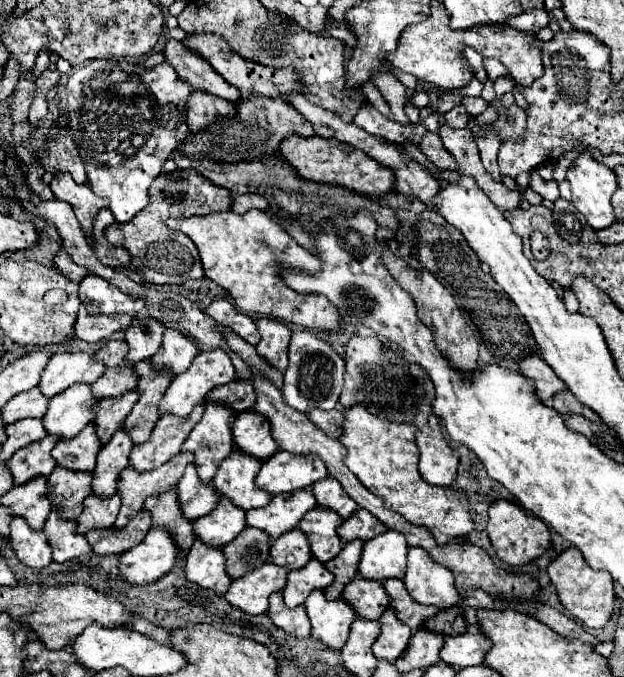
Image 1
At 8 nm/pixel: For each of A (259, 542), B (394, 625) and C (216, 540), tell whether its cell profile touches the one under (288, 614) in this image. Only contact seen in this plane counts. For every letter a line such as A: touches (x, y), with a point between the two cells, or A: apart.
A: apart
B: apart
C: apart

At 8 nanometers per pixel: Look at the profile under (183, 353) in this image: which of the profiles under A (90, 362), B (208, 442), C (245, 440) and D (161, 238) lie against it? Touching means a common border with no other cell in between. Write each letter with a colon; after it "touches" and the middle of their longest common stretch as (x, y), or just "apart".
A: apart
B: apart
C: apart
D: apart

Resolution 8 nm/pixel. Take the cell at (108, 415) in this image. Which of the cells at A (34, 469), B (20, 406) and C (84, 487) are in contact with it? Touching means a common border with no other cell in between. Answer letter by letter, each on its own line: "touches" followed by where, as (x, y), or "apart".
A: apart
B: apart
C: apart

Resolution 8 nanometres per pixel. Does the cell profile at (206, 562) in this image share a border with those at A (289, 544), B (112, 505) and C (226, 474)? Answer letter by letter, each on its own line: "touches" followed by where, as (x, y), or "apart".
A: apart
B: apart
C: apart

